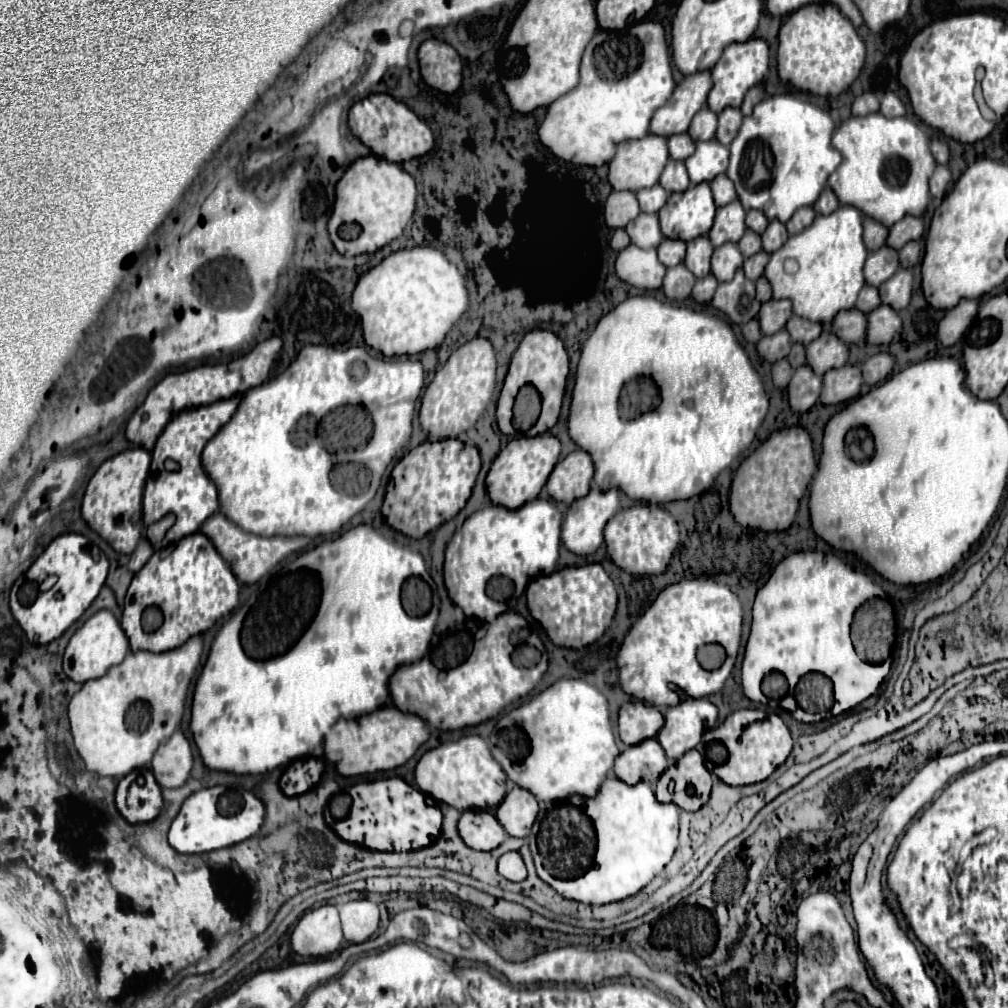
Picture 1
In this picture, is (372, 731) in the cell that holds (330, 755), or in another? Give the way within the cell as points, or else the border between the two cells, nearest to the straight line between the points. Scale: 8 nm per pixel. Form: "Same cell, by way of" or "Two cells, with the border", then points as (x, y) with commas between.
Same cell, by way of (371, 736)

